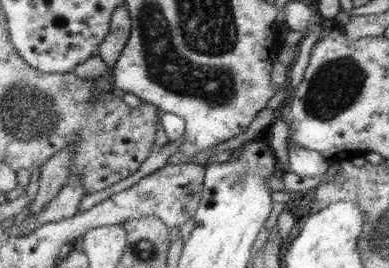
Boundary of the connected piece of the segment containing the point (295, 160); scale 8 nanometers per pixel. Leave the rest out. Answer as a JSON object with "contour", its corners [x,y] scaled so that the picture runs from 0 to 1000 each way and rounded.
{"contour":[[[738,530],[738,578],[743,604],[743,638],[766,657],[792,664],[812,664],[833,642],[846,642],[848,623],[843,597],[823,582],[812,560],[792,560],[792,552],[771,552],[761,537]]]}

